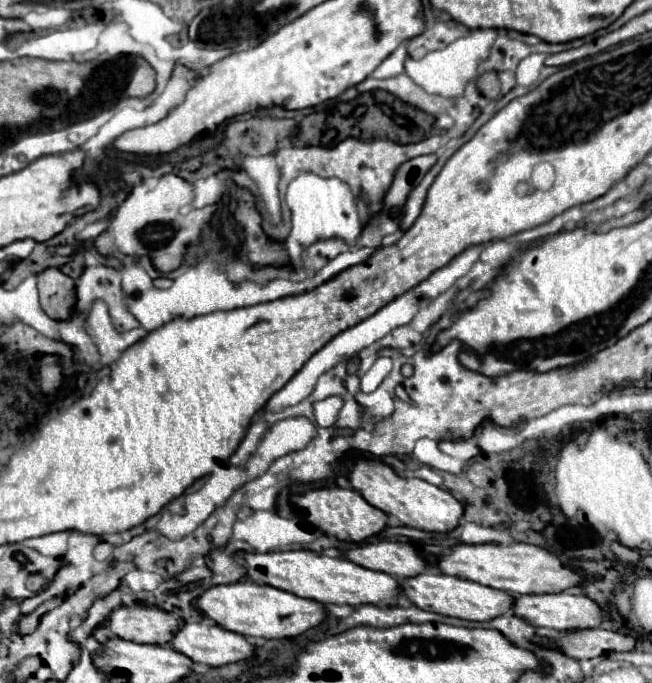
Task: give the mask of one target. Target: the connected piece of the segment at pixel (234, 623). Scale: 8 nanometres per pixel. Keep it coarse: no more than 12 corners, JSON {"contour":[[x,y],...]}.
{"contour":[[268,584],[212,586],[196,608],[222,628],[294,638],[326,606]]}

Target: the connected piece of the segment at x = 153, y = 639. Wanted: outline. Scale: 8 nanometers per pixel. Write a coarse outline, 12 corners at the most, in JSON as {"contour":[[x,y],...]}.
{"contour":[[120,606],[106,628],[122,640],[170,644],[182,622],[148,606]]}

